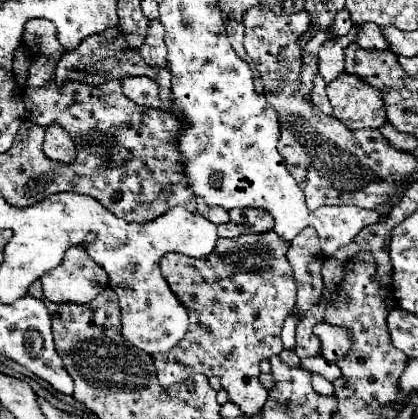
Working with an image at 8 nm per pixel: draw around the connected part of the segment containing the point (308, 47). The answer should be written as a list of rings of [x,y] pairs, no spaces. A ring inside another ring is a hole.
[[[316,33],[316,35],[314,35],[314,37],[304,45],[304,51],[308,51],[310,55],[318,55],[320,45],[322,45],[328,37],[332,37],[332,35],[328,35],[328,33]]]

